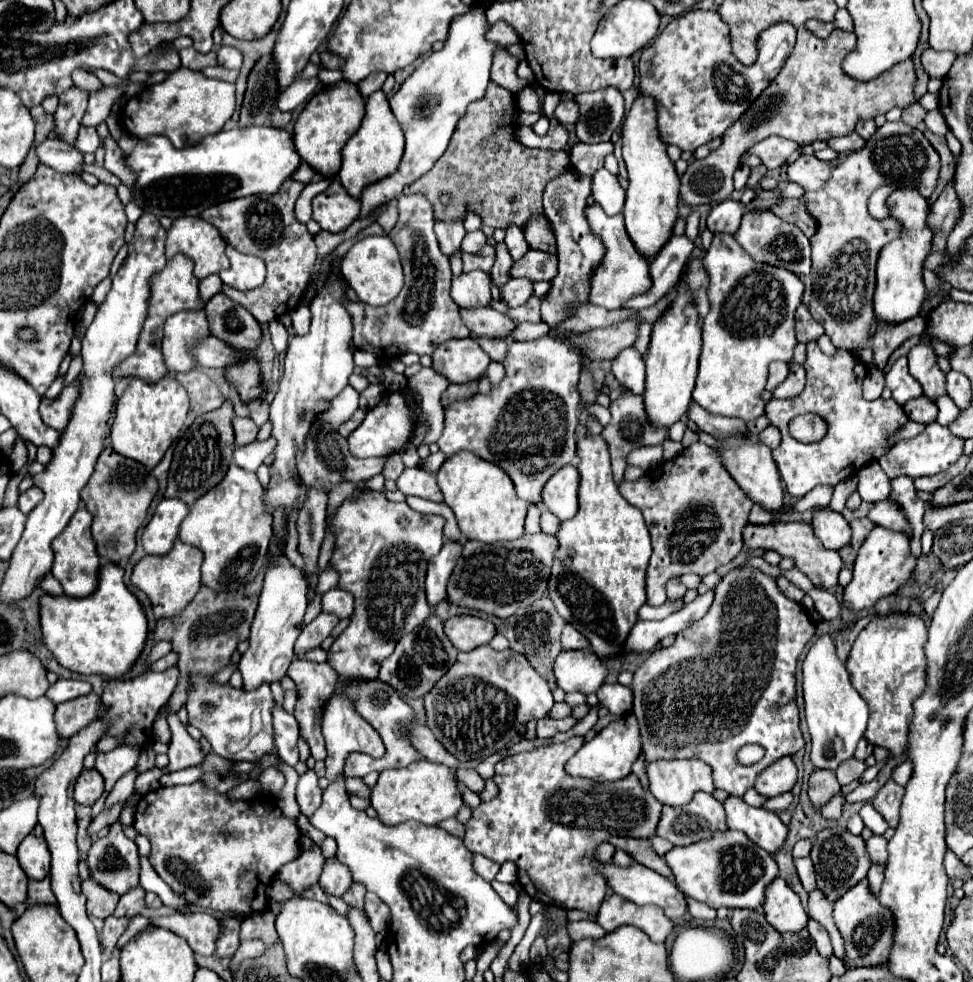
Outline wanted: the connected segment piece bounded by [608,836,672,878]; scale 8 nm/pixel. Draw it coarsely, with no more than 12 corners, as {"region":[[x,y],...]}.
{"region":[[612,836],[608,842],[630,852],[636,862],[672,878],[666,860],[650,840]]}

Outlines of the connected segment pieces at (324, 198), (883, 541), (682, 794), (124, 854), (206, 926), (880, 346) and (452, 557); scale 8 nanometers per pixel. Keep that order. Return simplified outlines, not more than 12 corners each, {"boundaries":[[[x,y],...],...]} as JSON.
{"boundaries":[[[334,180],[312,198],[312,220],[342,232],[358,218],[360,202]],[[874,528],[860,548],[846,608],[872,608],[912,578],[904,532]],[[658,760],[646,766],[652,796],[666,806],[714,792],[702,760]],[[119,819],[86,864],[92,880],[122,896],[138,884],[138,848]],[[174,912],[150,924],[182,936],[196,954],[212,956],[218,920]],[[922,316],[880,324],[872,338],[874,364],[884,368],[890,354],[926,330]],[[446,540],[428,562],[426,598],[430,608],[446,596],[446,582],[462,544]]]}

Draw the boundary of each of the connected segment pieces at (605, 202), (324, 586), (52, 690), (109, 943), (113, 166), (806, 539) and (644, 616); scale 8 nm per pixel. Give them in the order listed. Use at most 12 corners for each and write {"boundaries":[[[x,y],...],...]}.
{"boundaries":[[[606,168],[596,172],[592,196],[608,216],[622,210],[622,186]],[[328,564],[320,574],[316,592],[338,586],[338,572]],[[58,678],[46,694],[54,704],[92,692],[88,682]],[[108,916],[104,920],[100,944],[108,960],[128,920]],[[108,134],[102,140],[106,170],[126,186],[134,186],[136,174],[126,166],[124,152]],[[748,522],[748,548],[796,560],[814,586],[834,588],[844,562],[808,522]],[[676,604],[648,606],[638,610],[640,620],[664,620],[682,606]]]}

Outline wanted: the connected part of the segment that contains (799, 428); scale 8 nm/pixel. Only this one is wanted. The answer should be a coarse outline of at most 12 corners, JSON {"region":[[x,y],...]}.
{"region":[[818,414],[790,422],[790,434],[802,443],[820,441],[826,422]]}

